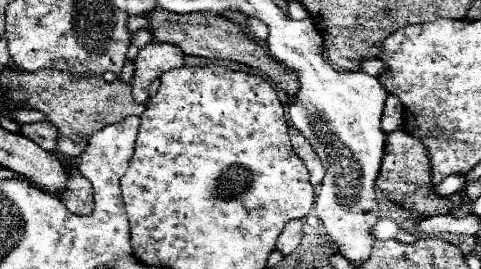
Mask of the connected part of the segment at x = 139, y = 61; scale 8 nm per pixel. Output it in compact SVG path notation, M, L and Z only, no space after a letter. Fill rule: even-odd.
M153 41L147 47L143 47L135 57L135 75L131 81L133 87L133 99L141 105L149 99L149 85L159 75L163 75L169 69L185 65L183 51L169 43Z

